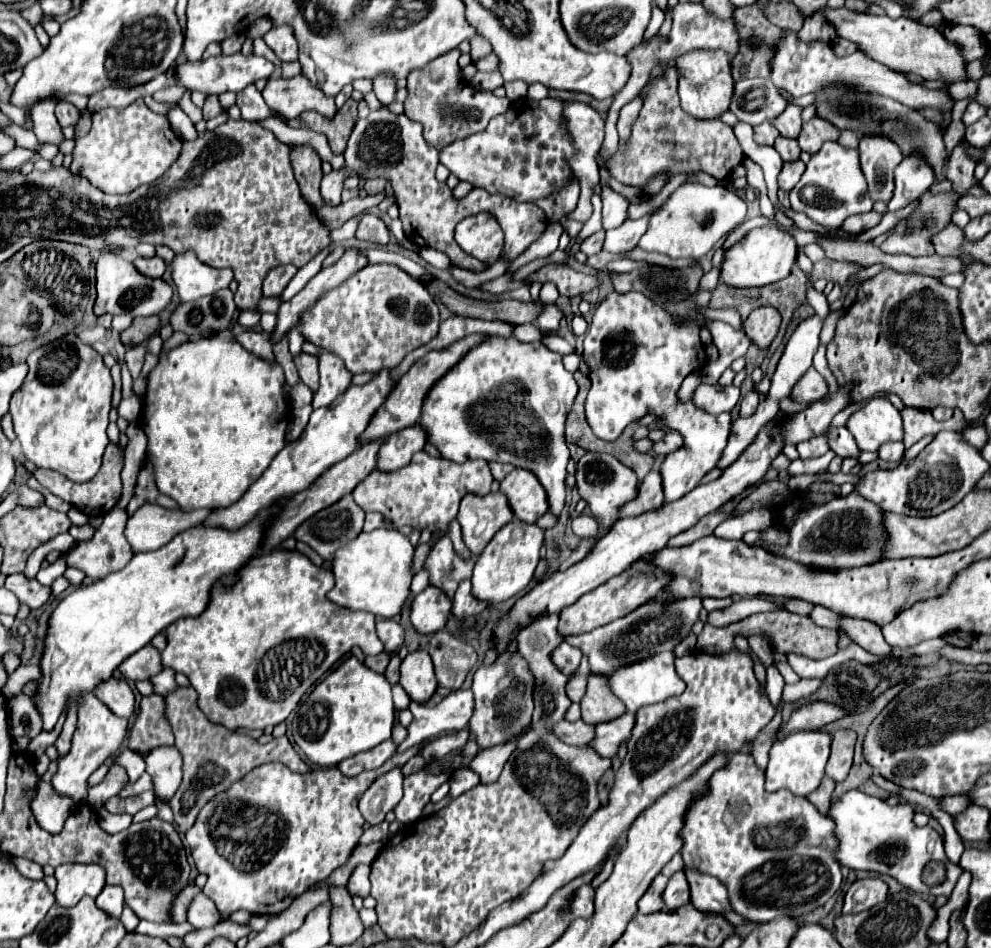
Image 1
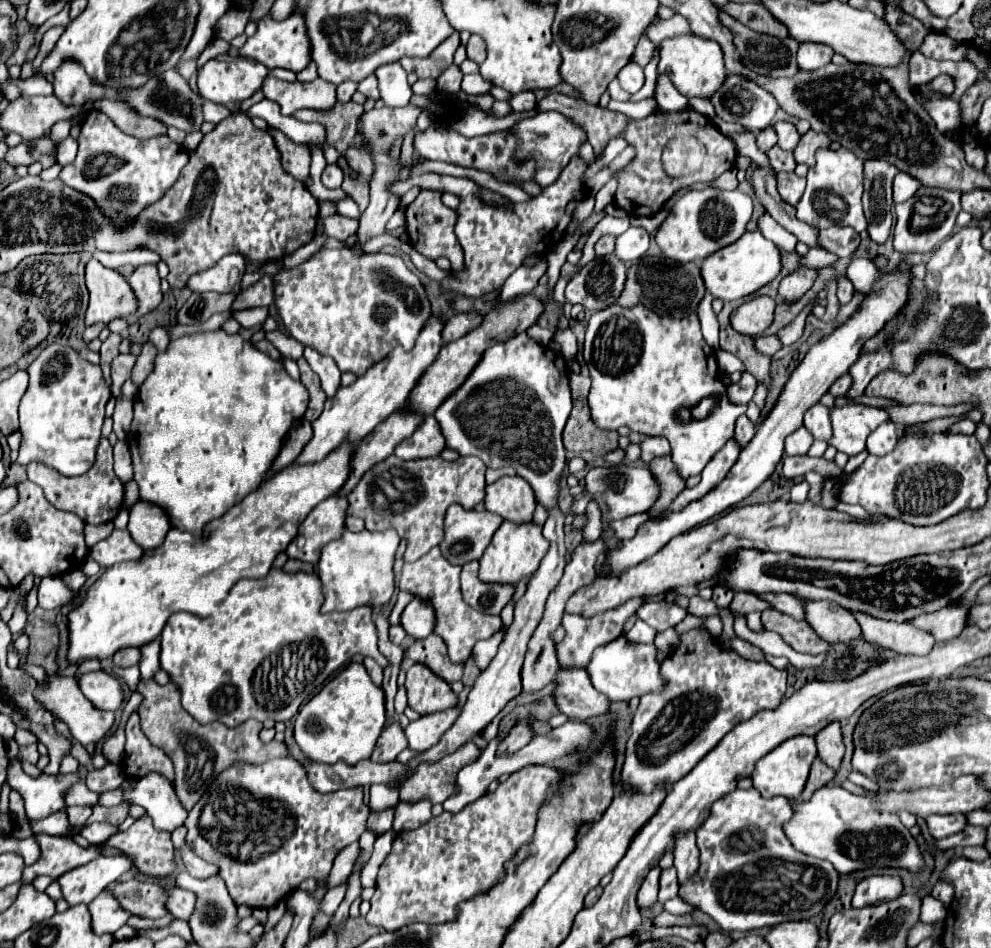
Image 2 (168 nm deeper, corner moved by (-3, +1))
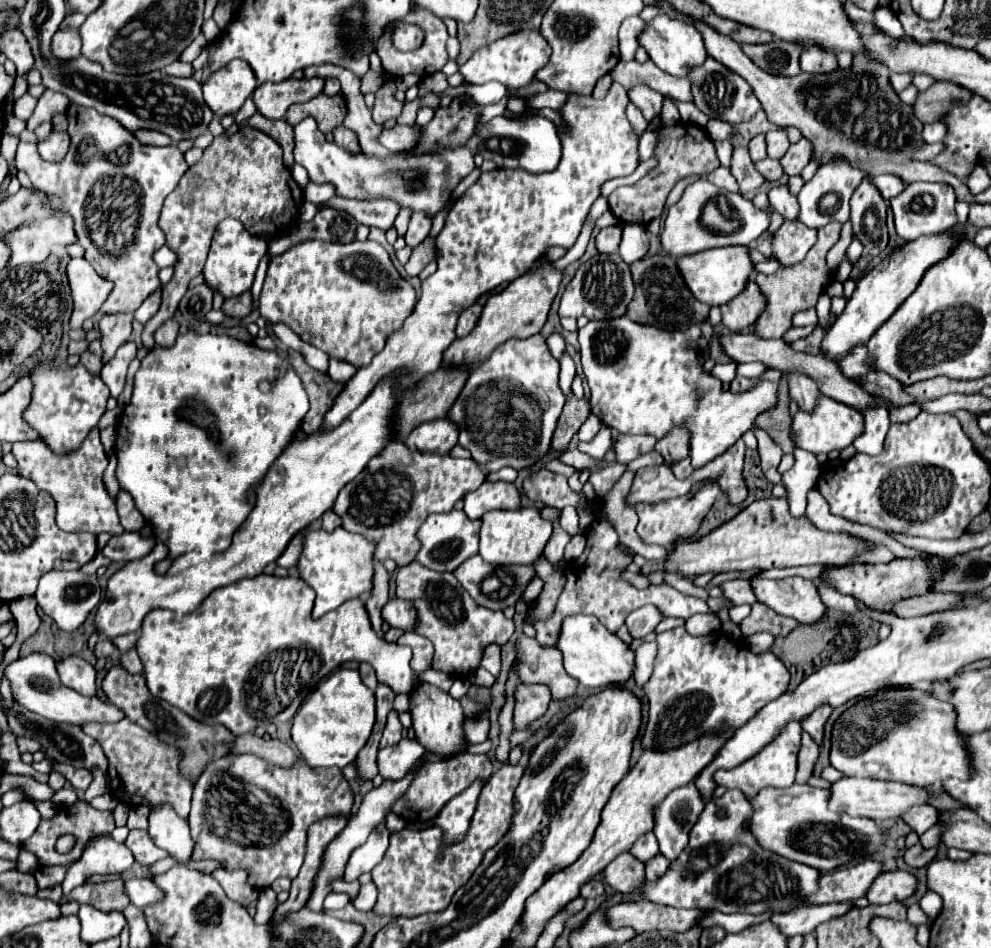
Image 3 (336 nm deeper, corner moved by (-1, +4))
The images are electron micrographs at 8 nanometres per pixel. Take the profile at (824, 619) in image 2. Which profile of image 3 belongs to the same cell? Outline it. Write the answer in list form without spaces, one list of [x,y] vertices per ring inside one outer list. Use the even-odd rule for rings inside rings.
[[[802,577],[772,579],[752,579],[750,587],[758,603],[768,605],[772,611],[784,617],[792,617],[798,623],[816,623],[824,615],[824,603],[812,581]]]

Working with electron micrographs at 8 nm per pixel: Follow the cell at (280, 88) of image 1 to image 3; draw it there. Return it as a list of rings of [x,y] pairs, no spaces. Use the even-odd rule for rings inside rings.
[[[286,79],[282,83],[264,83],[256,87],[252,101],[260,115],[266,119],[284,119],[284,113],[294,103],[304,103],[320,95],[324,79]]]

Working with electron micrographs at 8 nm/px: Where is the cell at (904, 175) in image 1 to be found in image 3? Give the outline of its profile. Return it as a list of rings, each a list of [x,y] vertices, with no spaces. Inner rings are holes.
[[[878,175],[878,177],[874,177],[874,185],[878,187],[880,195],[882,195],[886,201],[904,191],[904,183],[902,183],[902,179],[898,179],[896,175]]]

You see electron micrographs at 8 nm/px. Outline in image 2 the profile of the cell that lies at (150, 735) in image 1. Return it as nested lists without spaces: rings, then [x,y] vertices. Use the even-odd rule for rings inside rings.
[[[136,712],[130,714],[126,722],[126,756],[124,756],[124,772],[130,778],[142,778],[144,774],[156,770],[166,778],[174,780],[174,766],[164,750],[152,746],[144,732],[140,730],[140,716]]]

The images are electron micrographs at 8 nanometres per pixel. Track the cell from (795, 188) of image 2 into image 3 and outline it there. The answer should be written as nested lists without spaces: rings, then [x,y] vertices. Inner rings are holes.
[[[778,185],[778,187],[772,187],[768,191],[768,197],[770,197],[770,205],[784,217],[784,219],[790,219],[794,221],[798,217],[798,201],[794,195],[788,193],[788,187],[786,185]]]

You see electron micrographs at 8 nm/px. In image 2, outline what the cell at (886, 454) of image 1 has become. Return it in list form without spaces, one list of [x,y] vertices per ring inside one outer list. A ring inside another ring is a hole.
[[[884,422],[876,428],[876,432],[872,432],[868,436],[868,452],[874,454],[874,456],[884,456],[884,454],[890,454],[896,444],[898,444],[898,436],[896,436],[896,426],[894,422]]]

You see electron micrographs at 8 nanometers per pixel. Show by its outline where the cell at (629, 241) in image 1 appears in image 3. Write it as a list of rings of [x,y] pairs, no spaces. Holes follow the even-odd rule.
[[[626,225],[622,231],[622,243],[620,243],[620,257],[630,265],[638,259],[642,259],[648,253],[648,237],[646,229],[642,225]]]

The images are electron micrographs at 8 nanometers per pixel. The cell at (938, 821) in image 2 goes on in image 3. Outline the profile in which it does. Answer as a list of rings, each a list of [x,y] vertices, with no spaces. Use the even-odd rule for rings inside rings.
[[[922,805],[922,807],[910,807],[910,811],[906,811],[906,815],[900,815],[900,819],[918,835],[922,835],[926,829],[930,829],[934,823],[938,823],[938,811],[930,805]]]

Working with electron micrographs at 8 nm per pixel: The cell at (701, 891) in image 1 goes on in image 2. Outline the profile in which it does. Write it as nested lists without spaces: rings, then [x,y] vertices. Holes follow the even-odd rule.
[[[678,834],[676,848],[674,848],[674,866],[678,870],[678,880],[686,884],[692,876],[696,876],[700,862],[698,862],[698,846],[694,834]]]

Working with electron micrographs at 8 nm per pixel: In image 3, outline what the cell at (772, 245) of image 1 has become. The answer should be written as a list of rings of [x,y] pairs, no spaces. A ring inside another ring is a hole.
[[[746,247],[708,249],[694,255],[682,255],[682,259],[676,259],[676,263],[678,263],[678,271],[682,271],[682,279],[686,287],[690,287],[692,295],[700,303],[706,303],[708,307],[720,307],[730,299],[734,299],[746,287],[748,275],[754,269]]]

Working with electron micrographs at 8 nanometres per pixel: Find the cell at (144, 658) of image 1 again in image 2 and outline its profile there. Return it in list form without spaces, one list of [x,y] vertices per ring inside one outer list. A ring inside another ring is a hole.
[[[126,648],[126,650],[118,650],[112,658],[114,666],[118,668],[128,668],[128,666],[136,666],[140,664],[140,648]]]

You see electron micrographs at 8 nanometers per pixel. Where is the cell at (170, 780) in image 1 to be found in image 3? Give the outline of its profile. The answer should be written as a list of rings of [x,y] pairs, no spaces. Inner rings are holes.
[[[160,805],[150,813],[150,827],[148,833],[152,841],[168,851],[168,855],[176,863],[188,863],[194,853],[194,841],[190,837],[188,823],[174,813],[172,807]]]

